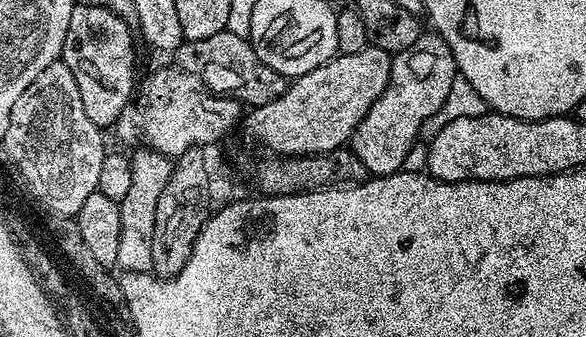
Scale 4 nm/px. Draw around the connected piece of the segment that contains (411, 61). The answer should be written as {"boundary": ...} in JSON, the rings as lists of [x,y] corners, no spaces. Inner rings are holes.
{"boundary":[[[420,33],[417,44],[391,60],[389,84],[351,133],[349,148],[365,164],[368,175],[398,174],[408,165],[407,153],[420,137],[423,121],[438,113],[457,75],[453,52],[440,34]]]}

